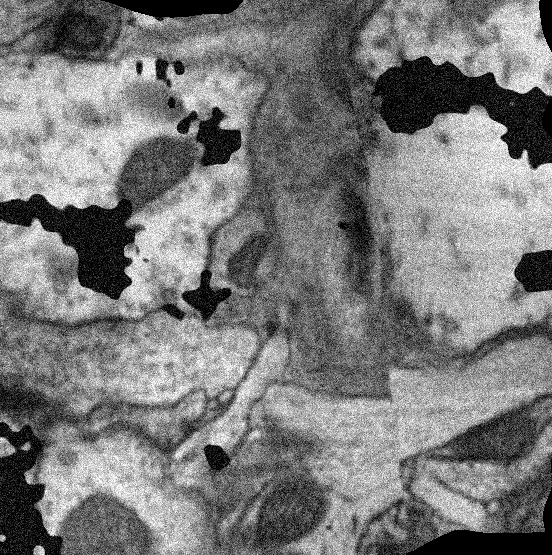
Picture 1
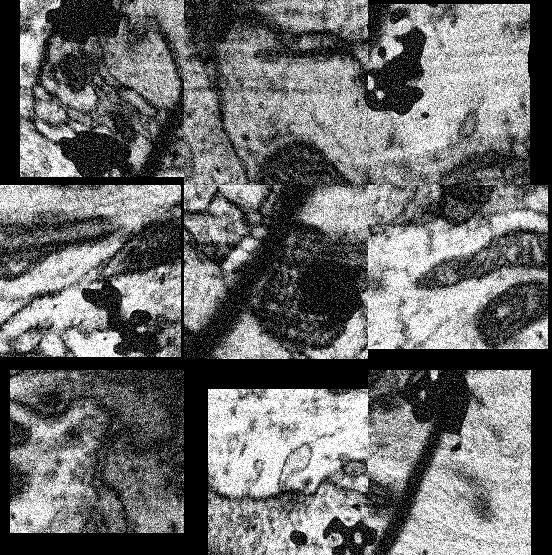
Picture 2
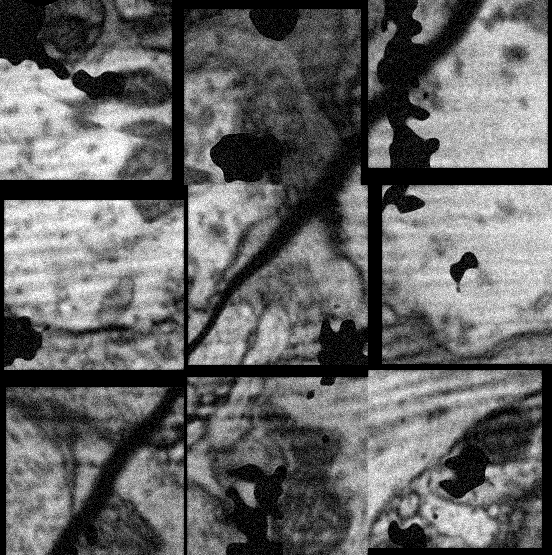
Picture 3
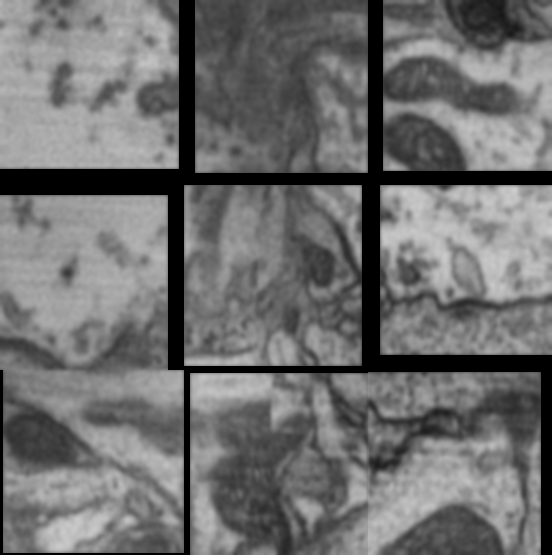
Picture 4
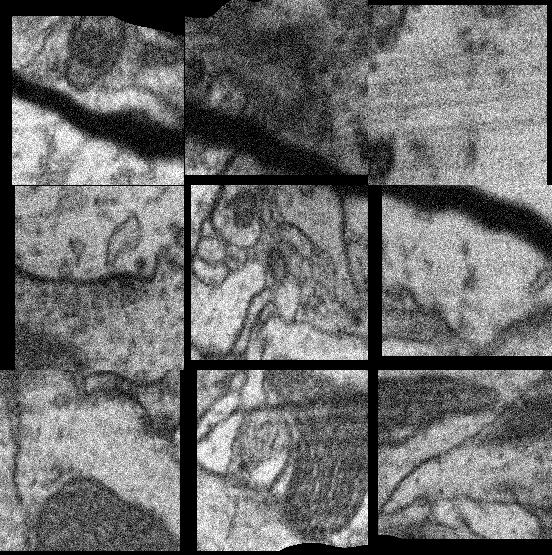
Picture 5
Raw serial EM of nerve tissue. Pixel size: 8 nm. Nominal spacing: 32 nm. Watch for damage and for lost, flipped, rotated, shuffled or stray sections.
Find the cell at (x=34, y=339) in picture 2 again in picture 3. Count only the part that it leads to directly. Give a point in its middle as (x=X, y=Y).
(x=409, y=505)

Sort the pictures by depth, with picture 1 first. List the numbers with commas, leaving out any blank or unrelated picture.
1, 3, 4, 2, 5

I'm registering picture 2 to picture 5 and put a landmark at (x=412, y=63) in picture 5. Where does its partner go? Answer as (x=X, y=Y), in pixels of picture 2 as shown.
(x=423, y=428)

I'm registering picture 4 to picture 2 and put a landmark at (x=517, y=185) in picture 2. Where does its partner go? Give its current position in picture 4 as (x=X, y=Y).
(x=427, y=17)

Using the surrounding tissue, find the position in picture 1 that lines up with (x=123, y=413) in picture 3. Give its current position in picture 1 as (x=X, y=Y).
(x=97, y=395)

